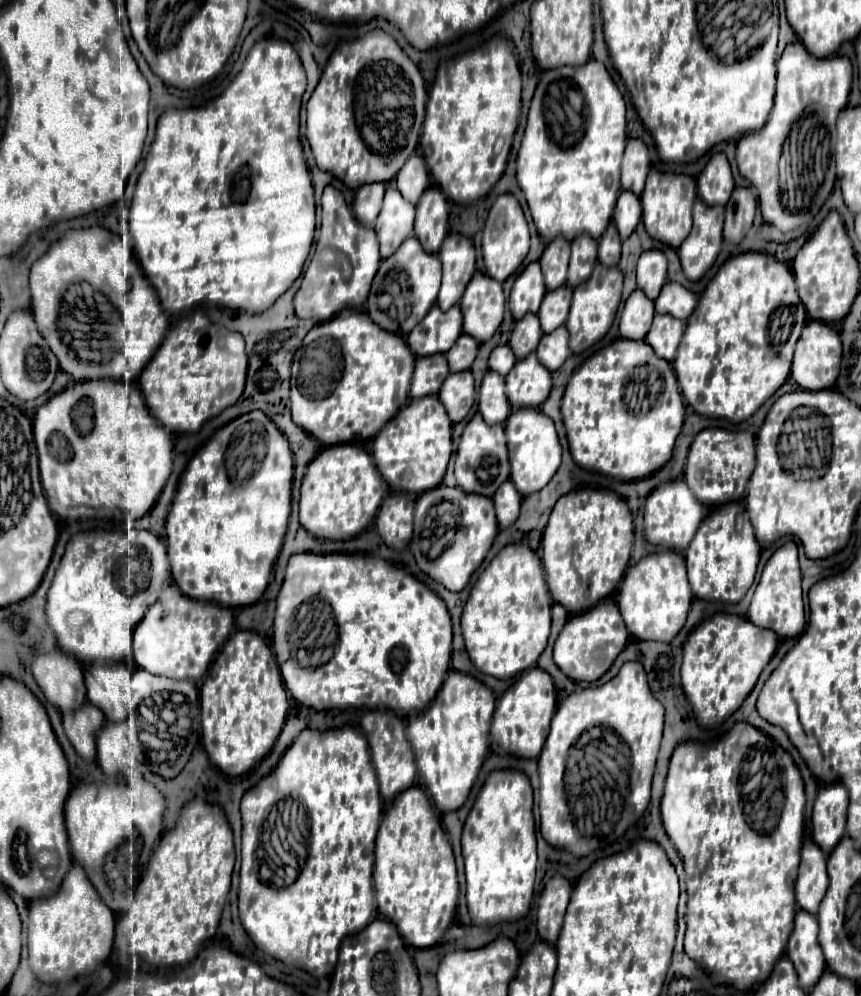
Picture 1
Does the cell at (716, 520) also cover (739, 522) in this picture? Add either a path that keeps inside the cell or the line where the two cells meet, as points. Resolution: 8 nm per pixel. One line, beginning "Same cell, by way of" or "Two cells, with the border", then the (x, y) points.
Same cell, by way of (738, 510)

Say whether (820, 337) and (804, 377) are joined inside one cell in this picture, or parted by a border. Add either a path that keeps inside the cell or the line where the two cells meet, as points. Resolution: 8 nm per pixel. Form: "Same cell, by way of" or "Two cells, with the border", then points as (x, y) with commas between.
Same cell, by way of (805, 354)

